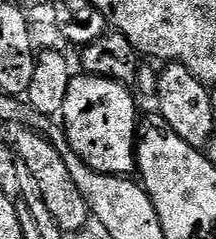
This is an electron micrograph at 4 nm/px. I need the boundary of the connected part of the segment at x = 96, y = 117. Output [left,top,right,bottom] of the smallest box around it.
[60,72,140,176]

